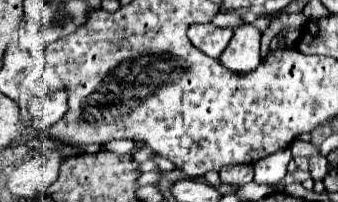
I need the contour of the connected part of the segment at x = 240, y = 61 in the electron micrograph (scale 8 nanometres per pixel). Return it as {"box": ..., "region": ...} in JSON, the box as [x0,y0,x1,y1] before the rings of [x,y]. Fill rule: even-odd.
{"box":[220,24,260,74],"region":[[[244,24],[234,30],[228,48],[220,56],[220,64],[230,72],[248,74],[260,64],[260,30],[252,24]]]}

